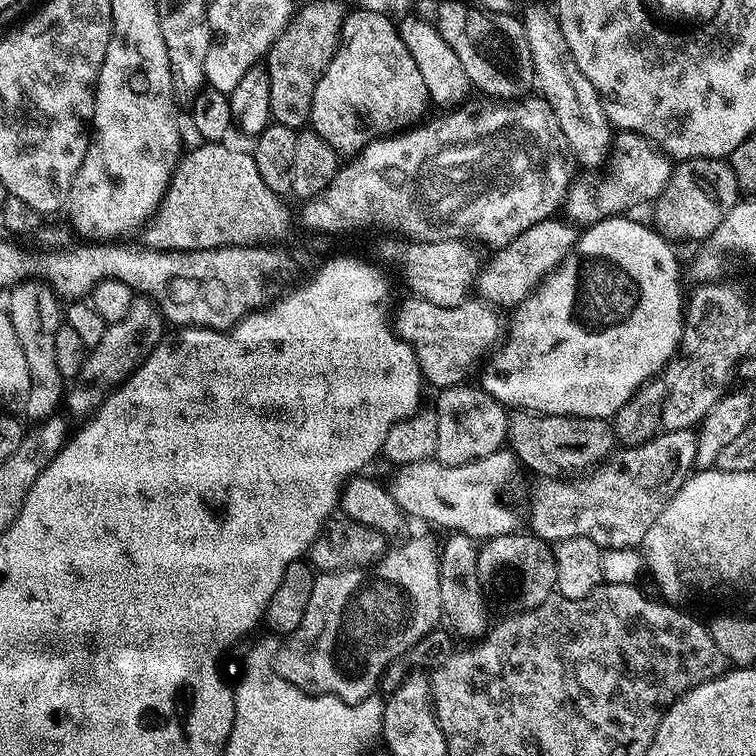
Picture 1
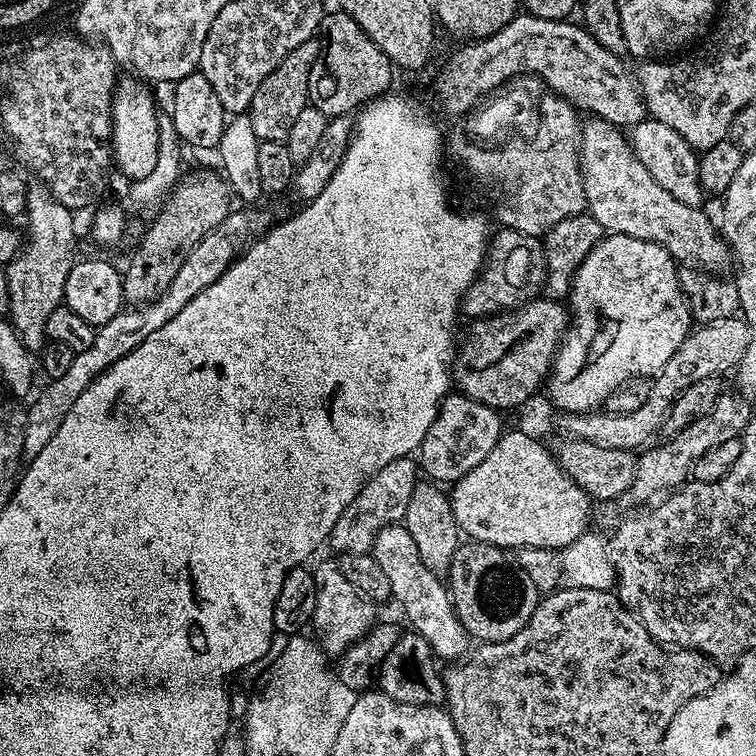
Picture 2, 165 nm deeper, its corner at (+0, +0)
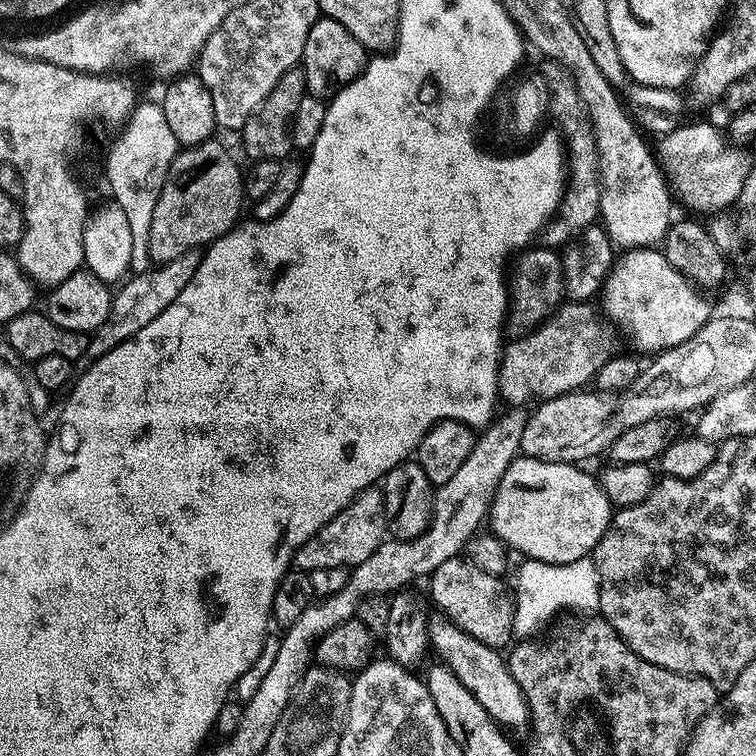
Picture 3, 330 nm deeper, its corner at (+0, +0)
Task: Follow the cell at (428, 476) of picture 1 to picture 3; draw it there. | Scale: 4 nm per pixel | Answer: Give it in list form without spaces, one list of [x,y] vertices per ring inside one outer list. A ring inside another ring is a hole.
[[[523,454],[513,460],[490,503],[490,524],[494,535],[513,552],[521,552],[521,557],[541,560],[547,564],[565,564],[585,559],[596,548],[596,543],[606,534],[614,515],[614,505],[610,503],[600,481],[595,475],[583,472],[576,464],[542,462]]]

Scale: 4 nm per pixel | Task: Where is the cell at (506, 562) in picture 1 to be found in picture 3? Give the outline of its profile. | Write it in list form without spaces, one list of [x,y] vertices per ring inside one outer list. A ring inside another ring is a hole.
[[[463,557],[447,559],[429,577],[428,596],[433,607],[456,628],[470,634],[484,645],[499,649],[513,637],[512,622],[515,608],[511,595],[504,590],[503,581],[476,568]]]

